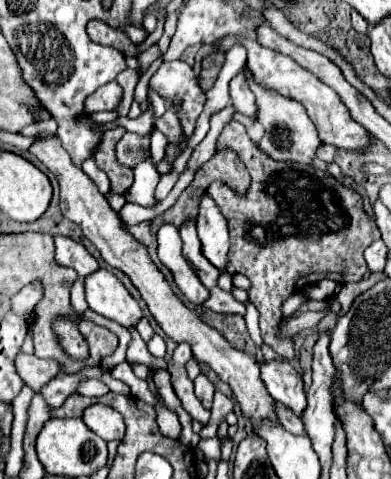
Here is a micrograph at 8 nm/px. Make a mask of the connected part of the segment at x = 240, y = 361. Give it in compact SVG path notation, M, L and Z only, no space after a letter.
M40 133L36 137L36 141L30 145L28 151L32 155L36 155L56 175L56 179L60 183L60 209L62 209L64 217L68 217L70 221L80 225L84 237L94 243L94 247L100 251L102 259L110 267L122 271L132 281L132 285L138 289L138 293L146 301L152 317L164 329L164 333L170 339L174 339L176 343L188 341L192 345L194 357L198 361L202 361L202 363L208 363L218 373L218 377L232 387L232 391L234 391L234 395L236 395L236 399L238 399L238 403L242 407L244 417L248 417L250 421L260 421L260 417L268 417L268 419L276 421L276 413L272 413L274 411L274 407L272 407L274 399L266 391L264 383L260 381L260 369L258 369L256 359L242 353L242 351L238 351L238 349L234 349L216 329L202 323L198 319L198 315L194 311L190 311L174 295L170 285L164 281L164 275L158 271L158 267L148 257L146 247L140 245L138 241L134 241L134 237L122 227L122 223L118 219L118 213L108 205L106 197L98 191L94 181L82 169L78 169L72 163L70 155L62 147L62 141L56 135Z

